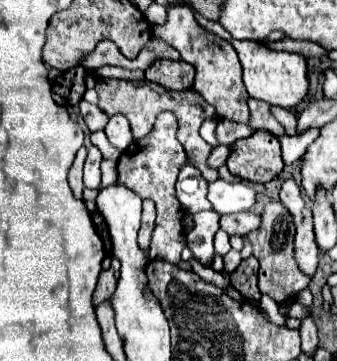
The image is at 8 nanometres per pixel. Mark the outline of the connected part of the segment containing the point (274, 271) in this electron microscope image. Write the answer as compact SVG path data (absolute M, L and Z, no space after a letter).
M269 200L261 214L261 224L257 230L249 234L249 240L253 244L253 256L259 260L259 290L269 294L273 300L293 300L293 294L307 288L309 280L297 270L295 258L293 258L293 236L295 236L295 224L289 210L277 202Z

